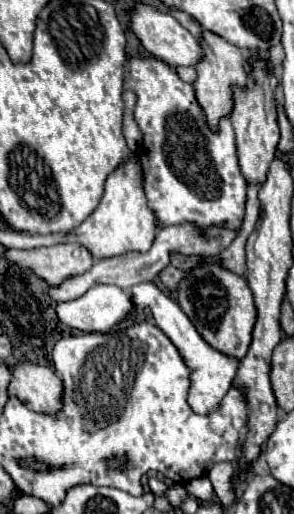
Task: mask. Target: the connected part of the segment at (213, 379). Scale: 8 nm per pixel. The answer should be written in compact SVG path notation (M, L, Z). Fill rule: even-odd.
M140 283L136 287L130 289L130 299L134 303L132 313L126 319L132 319L136 315L142 313L144 307L150 307L154 313L154 321L156 325L168 335L168 339L174 343L174 347L180 351L184 363L190 369L190 391L188 391L188 405L192 407L192 411L200 413L200 415L208 415L212 411L216 411L222 403L222 399L226 397L228 389L230 389L230 381L236 373L238 361L208 347L208 343L204 343L204 339L200 337L200 333L196 331L196 327L192 325L192 321L186 317L186 313L168 297L164 295L154 283Z

